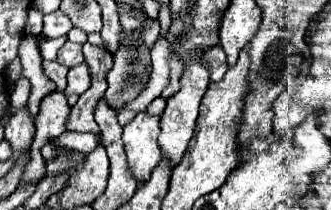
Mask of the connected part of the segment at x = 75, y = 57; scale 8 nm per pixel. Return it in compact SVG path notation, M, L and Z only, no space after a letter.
M66 41L64 47L60 47L60 51L58 51L58 61L60 61L62 65L66 65L68 69L80 65L82 59L84 59L84 57L82 57L82 45L78 45L78 43Z

